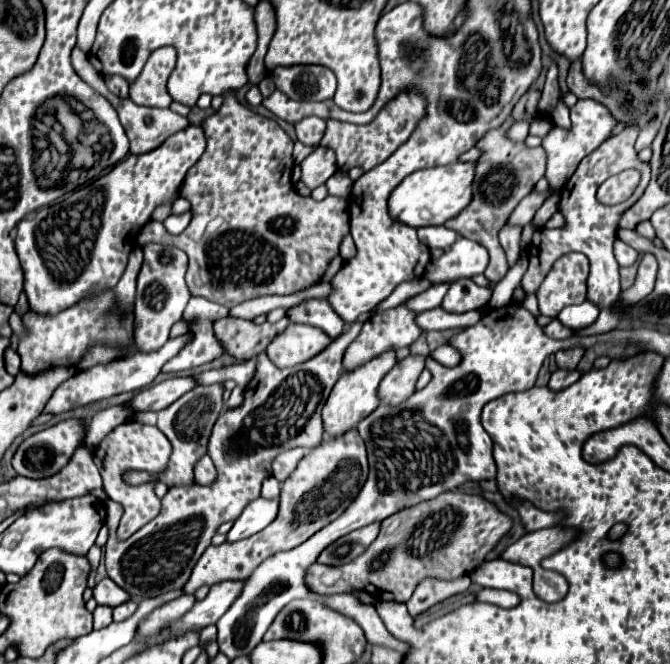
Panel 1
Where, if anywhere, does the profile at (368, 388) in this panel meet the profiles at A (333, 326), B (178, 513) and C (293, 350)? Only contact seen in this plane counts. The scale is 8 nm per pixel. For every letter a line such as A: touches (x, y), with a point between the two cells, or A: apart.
A: apart
B: touches (325, 402)
C: apart

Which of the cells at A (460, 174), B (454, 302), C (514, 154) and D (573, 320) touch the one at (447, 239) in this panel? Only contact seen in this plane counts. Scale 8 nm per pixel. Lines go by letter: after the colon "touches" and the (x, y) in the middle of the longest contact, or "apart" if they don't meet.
A: touches (430, 225)
B: apart
C: touches (452, 229)
D: apart

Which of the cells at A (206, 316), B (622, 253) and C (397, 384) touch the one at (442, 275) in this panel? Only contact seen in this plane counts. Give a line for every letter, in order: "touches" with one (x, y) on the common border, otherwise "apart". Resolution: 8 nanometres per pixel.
A: apart
B: apart
C: apart

